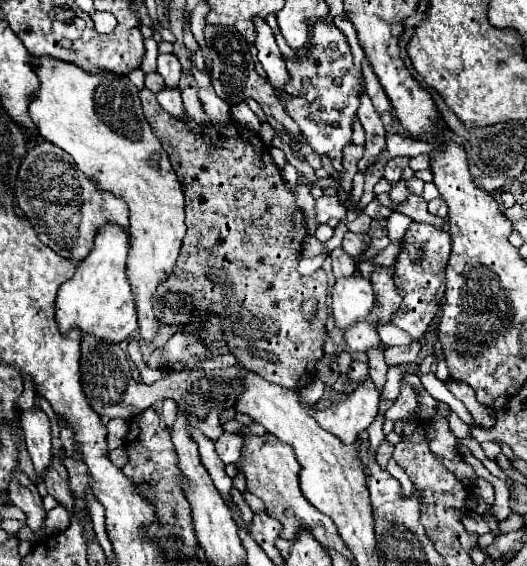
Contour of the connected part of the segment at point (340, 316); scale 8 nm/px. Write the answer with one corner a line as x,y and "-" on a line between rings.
360,275
340,279
332,287
332,315
336,327
346,331
368,317
374,307
372,283

